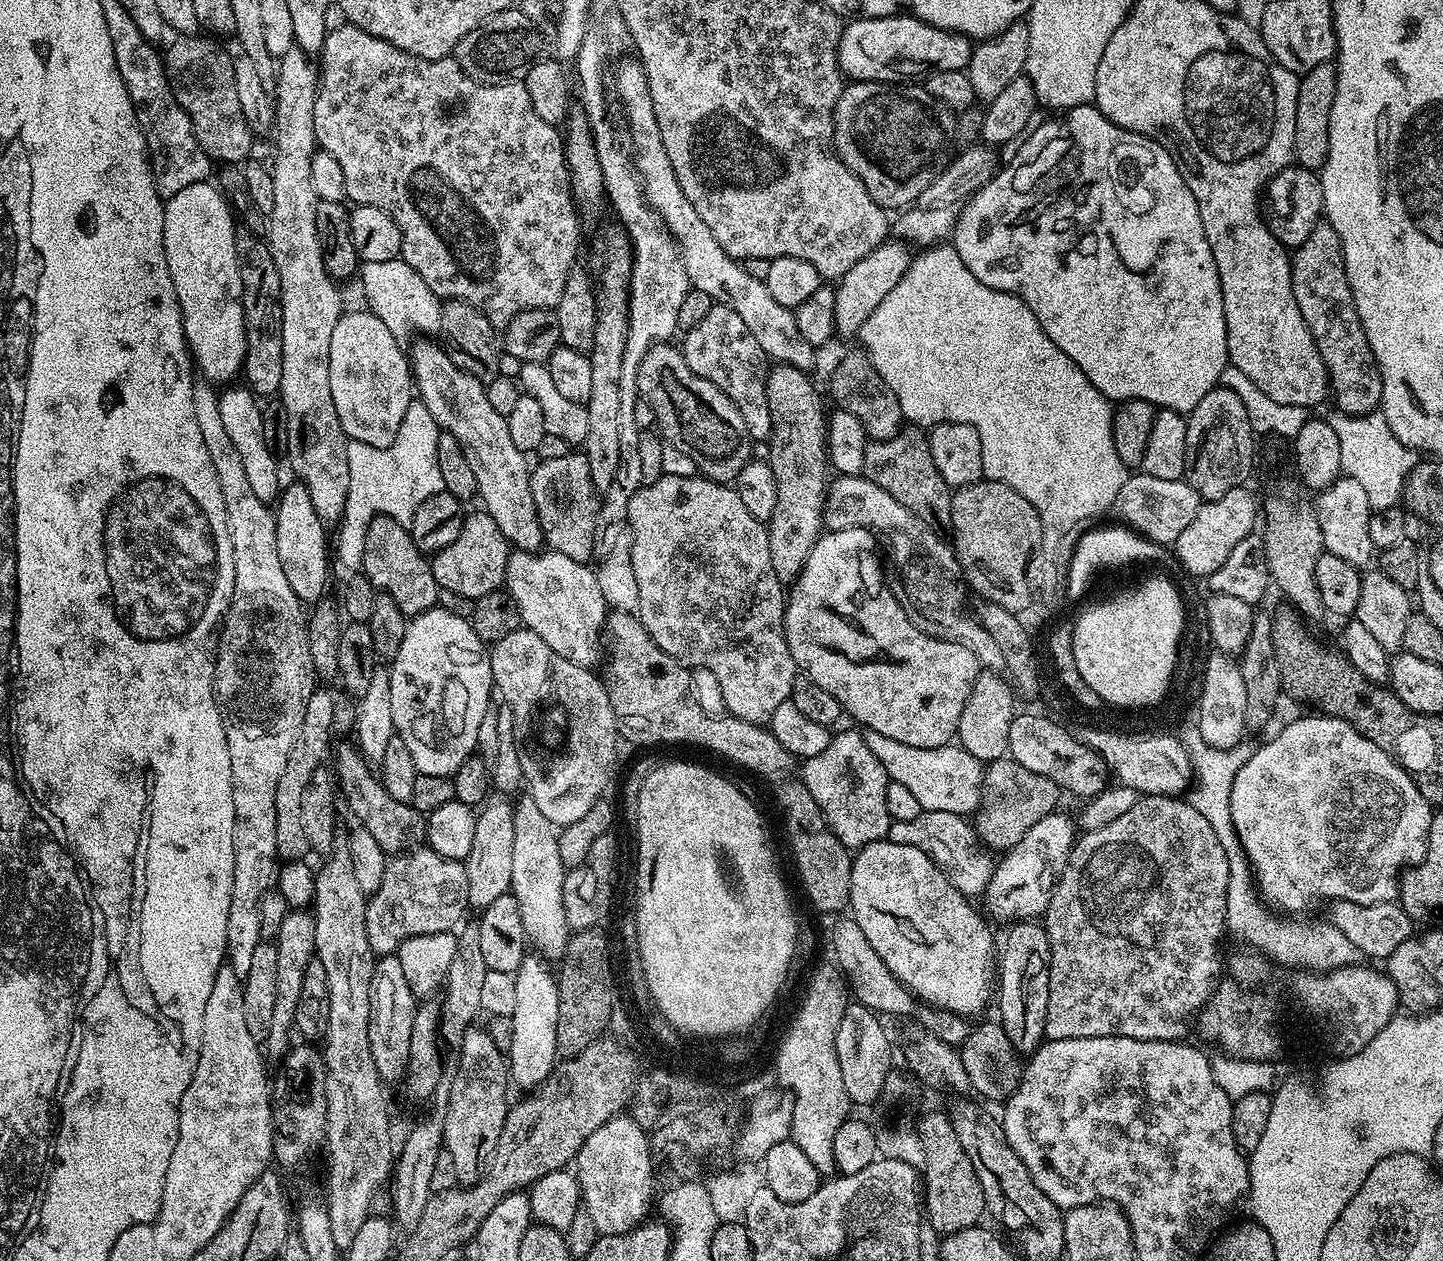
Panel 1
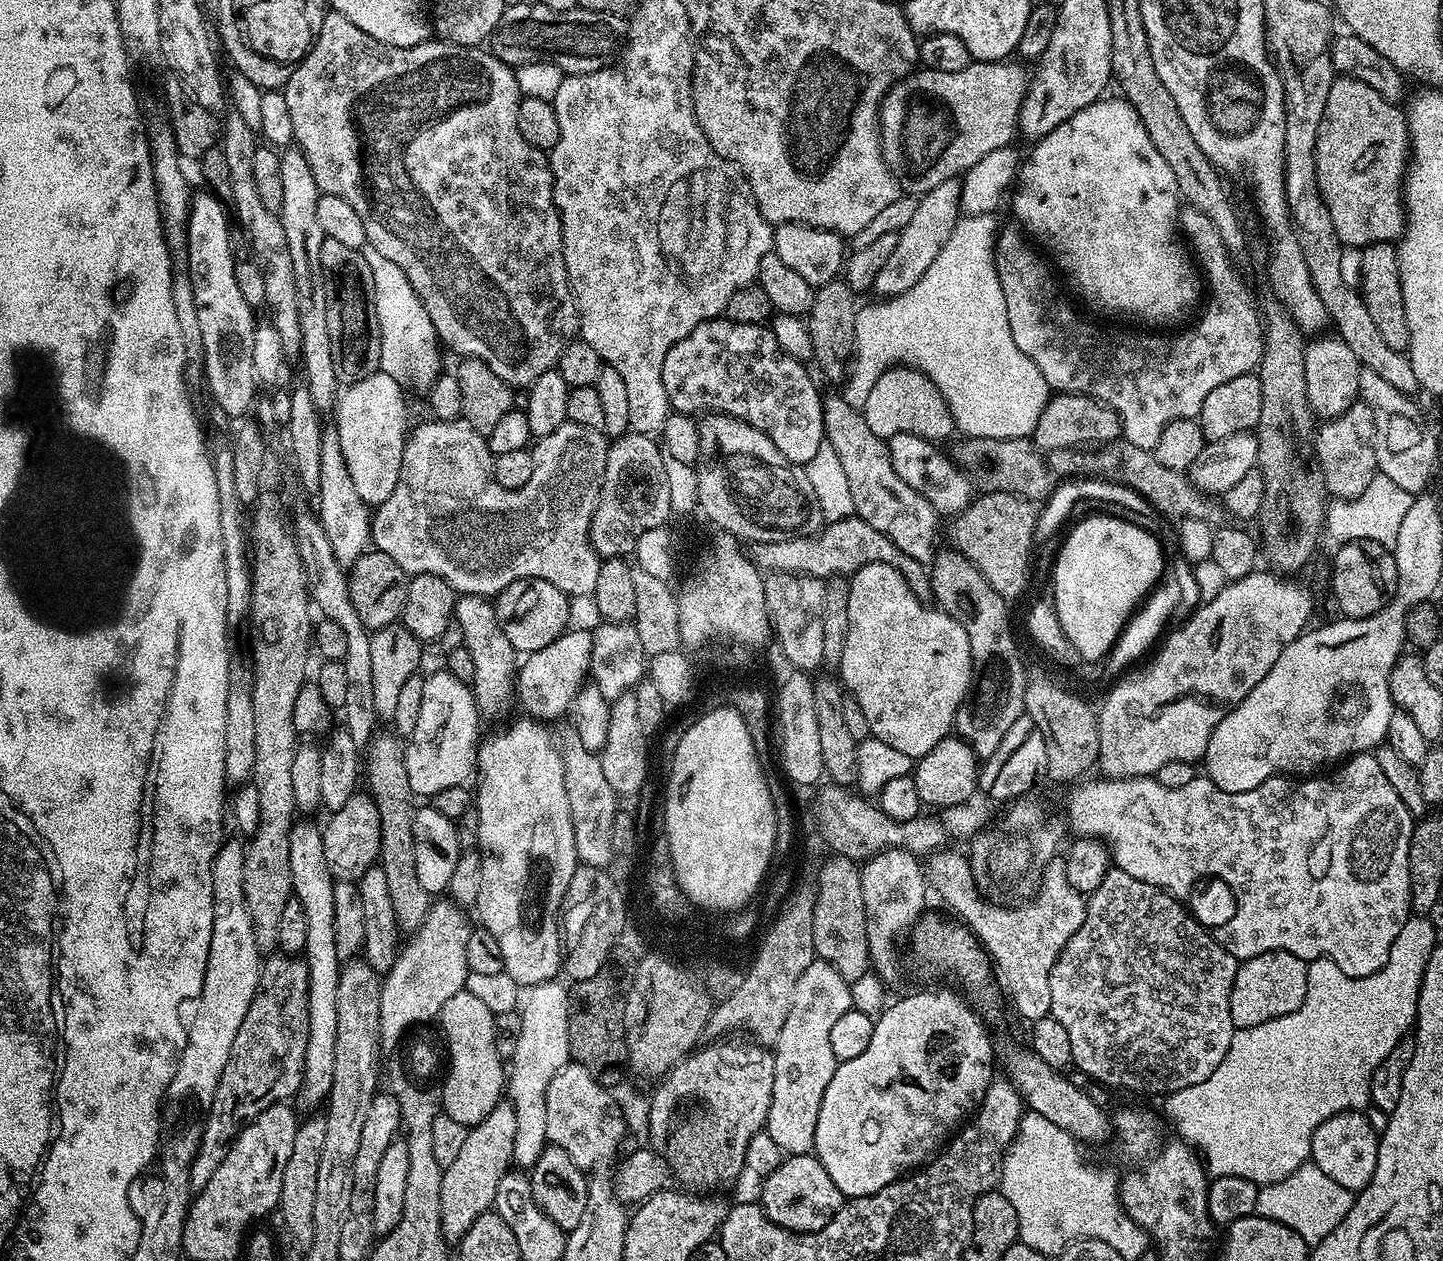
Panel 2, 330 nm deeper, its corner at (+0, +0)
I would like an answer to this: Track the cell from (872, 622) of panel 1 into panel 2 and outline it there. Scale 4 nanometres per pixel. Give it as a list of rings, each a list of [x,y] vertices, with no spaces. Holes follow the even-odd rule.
[[[861,564],[852,573],[848,585],[850,626],[846,630],[846,646],[842,646],[838,671],[847,695],[862,706],[869,733],[886,742],[886,746],[894,746],[901,754],[919,758],[930,754],[930,750],[953,731],[958,706],[968,696],[972,684],[972,655],[966,630],[962,630],[953,616],[920,600],[910,590],[908,581],[908,576],[898,574],[894,566],[885,564]]]

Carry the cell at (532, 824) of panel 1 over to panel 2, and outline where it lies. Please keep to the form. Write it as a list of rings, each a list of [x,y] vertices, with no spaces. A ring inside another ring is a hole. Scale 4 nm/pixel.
[[[461,595],[456,602],[454,623],[462,630],[463,647],[470,650],[474,661],[474,678],[470,681],[476,708],[485,721],[500,716],[514,700],[514,681],[518,667],[518,653],[510,646],[510,638],[502,630],[496,616],[496,605],[486,596]]]

